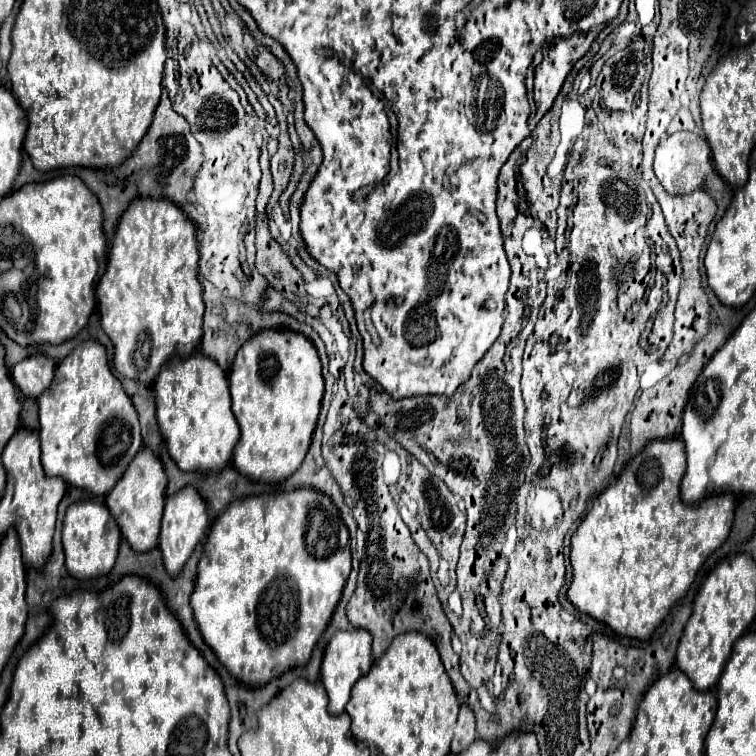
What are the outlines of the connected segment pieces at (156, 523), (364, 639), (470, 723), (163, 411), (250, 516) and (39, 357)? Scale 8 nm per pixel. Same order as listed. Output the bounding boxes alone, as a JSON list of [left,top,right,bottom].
[[106,448,168,552],[322,628,372,714],[452,704,476,754],[156,352,240,472],[192,488,352,686],[10,354,56,398]]

